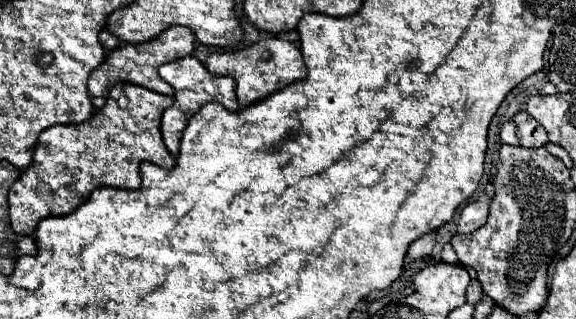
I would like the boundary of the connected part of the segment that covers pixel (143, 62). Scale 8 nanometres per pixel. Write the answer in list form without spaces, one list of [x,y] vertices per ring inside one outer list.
[[[174,25],[174,27],[168,27],[166,31],[162,31],[160,37],[148,41],[148,43],[140,43],[140,45],[132,45],[132,43],[124,43],[120,45],[118,49],[114,49],[106,61],[102,65],[98,65],[90,79],[88,79],[88,93],[90,93],[90,99],[92,99],[92,105],[96,109],[100,109],[106,99],[108,99],[108,93],[110,89],[120,83],[120,81],[126,81],[126,83],[134,83],[134,85],[140,85],[140,87],[146,87],[150,91],[156,91],[156,93],[162,93],[162,95],[174,95],[174,89],[164,81],[160,79],[158,75],[158,67],[164,65],[164,63],[170,63],[170,61],[176,61],[176,59],[182,59],[186,55],[192,55],[196,49],[196,37],[194,33],[188,29],[188,27],[180,27],[180,25]]]

